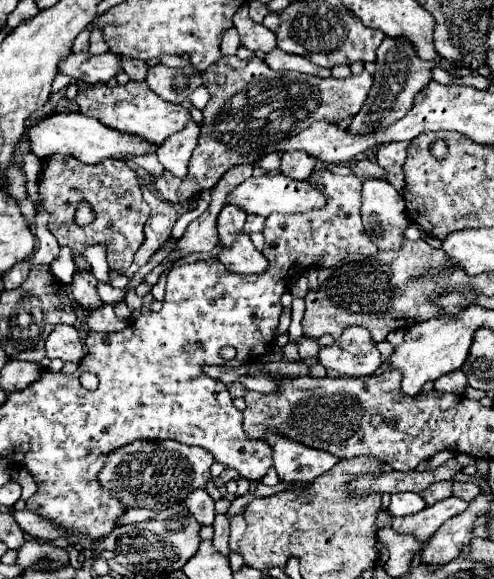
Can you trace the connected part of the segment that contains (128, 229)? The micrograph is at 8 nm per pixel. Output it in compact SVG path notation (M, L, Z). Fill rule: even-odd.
M52 155L44 159L42 175L38 179L40 207L50 215L48 229L58 239L58 245L68 245L75 255L75 272L91 270L90 265L80 255L90 245L106 245L108 267L120 275L132 265L134 253L144 243L144 223L150 215L148 203L142 199L140 183L136 173L116 159L104 159L96 165L86 165L68 155ZM86 201L92 203L94 221L86 227L76 225L76 207Z

